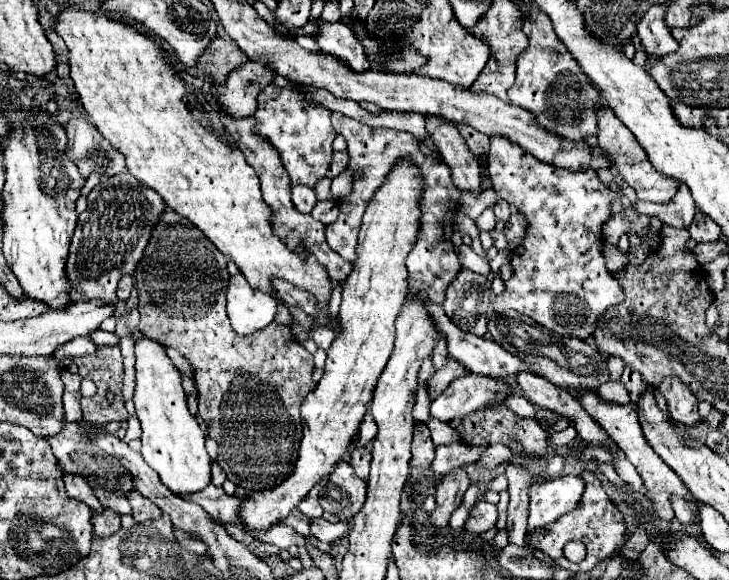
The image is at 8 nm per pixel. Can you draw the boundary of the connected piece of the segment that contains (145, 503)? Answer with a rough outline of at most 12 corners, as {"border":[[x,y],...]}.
{"border":[[138,491],[128,495],[134,521],[160,519],[162,511]]}

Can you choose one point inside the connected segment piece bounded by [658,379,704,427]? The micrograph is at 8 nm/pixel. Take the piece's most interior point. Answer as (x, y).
(683, 407)

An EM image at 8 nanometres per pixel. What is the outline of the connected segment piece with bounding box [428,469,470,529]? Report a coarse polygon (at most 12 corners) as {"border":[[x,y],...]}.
{"border":[[454,469],[436,487],[432,527],[448,525],[470,481],[466,469]]}

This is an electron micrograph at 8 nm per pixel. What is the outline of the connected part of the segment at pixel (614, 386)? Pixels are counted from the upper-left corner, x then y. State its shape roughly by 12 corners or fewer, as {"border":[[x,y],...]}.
{"border":[[606,381],[600,395],[606,401],[626,403],[628,391],[622,381]]}

